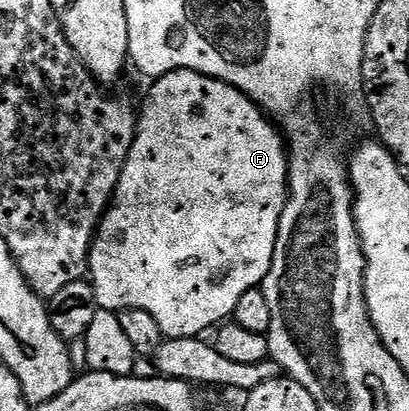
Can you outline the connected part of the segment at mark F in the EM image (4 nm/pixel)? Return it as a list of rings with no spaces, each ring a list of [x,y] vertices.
[[[178,69],[175,73],[157,78],[151,85],[154,86],[151,87],[142,109],[140,105],[140,112],[137,114],[138,128],[132,151],[128,151],[126,166],[120,175],[120,183],[110,206],[102,216],[98,230],[94,232],[94,242],[90,244],[88,280],[96,291],[99,309],[143,309],[148,311],[148,315],[152,315],[152,319],[156,319],[156,323],[160,323],[163,338],[197,337],[205,334],[205,329],[213,330],[227,319],[233,318],[236,303],[240,303],[240,295],[244,295],[244,291],[259,288],[268,275],[274,258],[280,219],[288,196],[288,145],[279,126],[259,109],[255,101],[251,101],[228,83],[217,81],[214,77],[205,77],[202,73],[193,73],[191,69]]]

